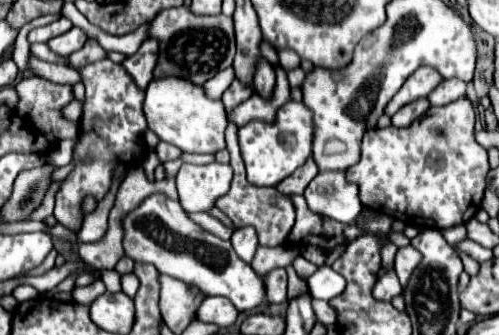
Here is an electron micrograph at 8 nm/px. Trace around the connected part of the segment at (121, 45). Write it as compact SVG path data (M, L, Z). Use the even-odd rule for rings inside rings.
M92 24L92 28L90 28L90 38L94 38L104 50L108 50L108 52L120 52L120 54L124 54L124 56L134 54L134 52L140 48L140 44L146 40L144 36L146 36L146 24L142 24L140 30L130 32L130 34L126 34L126 36L112 36L112 34L100 30L100 28L94 26L94 24Z

